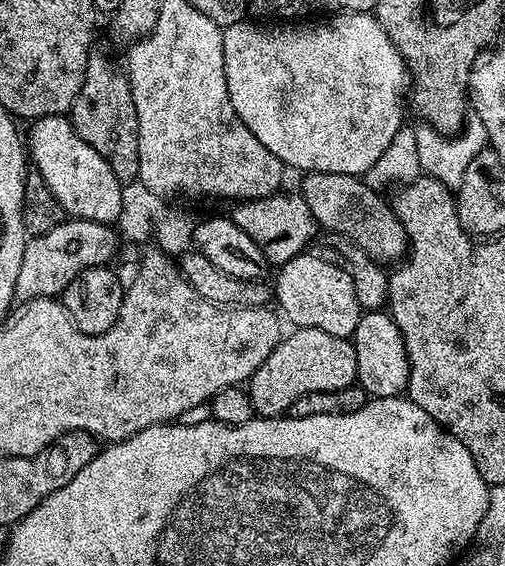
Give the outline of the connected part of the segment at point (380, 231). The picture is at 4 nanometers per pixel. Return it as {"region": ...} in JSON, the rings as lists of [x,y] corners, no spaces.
{"region":[[[354,174],[303,175],[304,183],[298,186],[306,200],[306,208],[314,216],[321,231],[329,230],[340,238],[348,238],[355,246],[362,248],[366,256],[381,264],[396,264],[407,255],[408,237],[391,205],[379,198],[377,191]]]}

